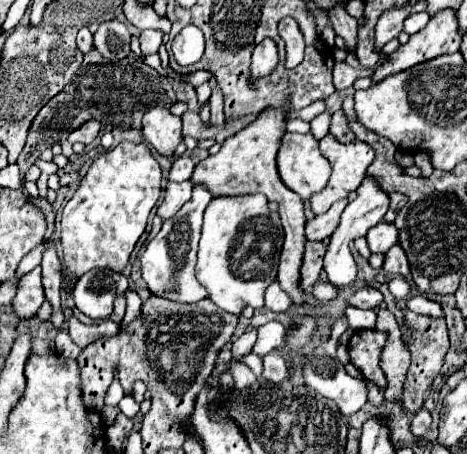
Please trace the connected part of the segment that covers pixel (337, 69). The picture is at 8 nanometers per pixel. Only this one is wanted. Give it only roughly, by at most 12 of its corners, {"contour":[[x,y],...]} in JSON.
{"contour":[[345,62],[335,63],[333,84],[347,89],[375,69],[357,70]]}

